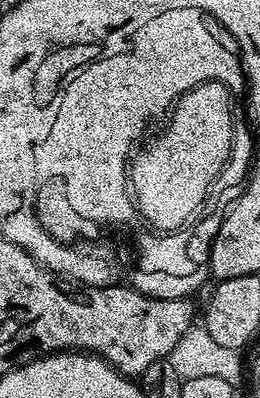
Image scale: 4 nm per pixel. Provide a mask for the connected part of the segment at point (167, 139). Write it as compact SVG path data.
M211 80L194 86L183 94L169 111L170 123L167 124L166 131L151 146L143 145L133 159L132 169L129 171L133 197L138 197L139 212L157 231L175 231L176 224L180 224L180 220L184 220L184 216L188 216L188 212L192 212L192 208L201 201L201 194L205 193L209 179L213 178L219 168L223 169L231 161L230 149L234 146L234 114L230 111L230 94L222 85L221 81Z

